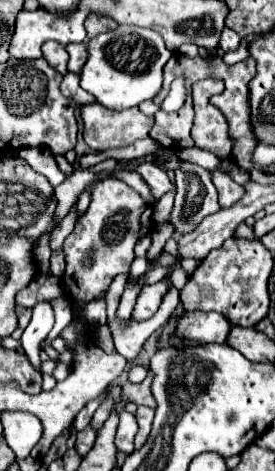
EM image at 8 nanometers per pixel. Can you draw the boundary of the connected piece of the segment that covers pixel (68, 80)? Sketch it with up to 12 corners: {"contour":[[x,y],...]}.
{"contour":[[66,73],[62,93],[80,105],[94,103],[88,91],[78,85],[76,73]]}

